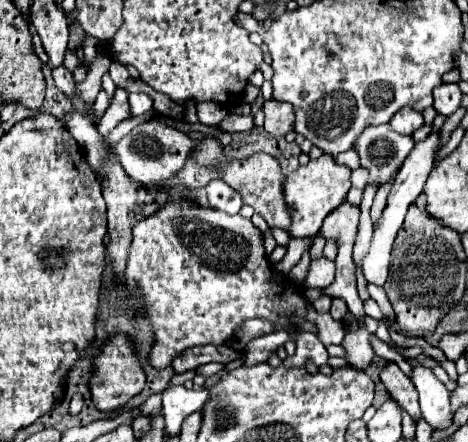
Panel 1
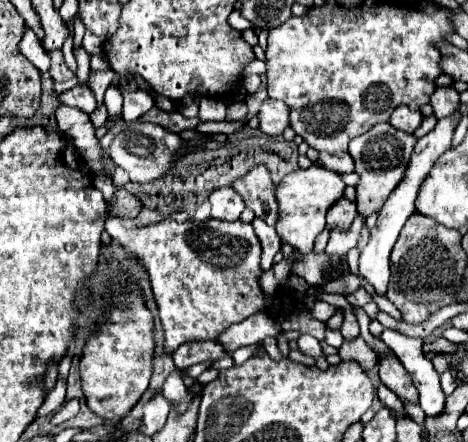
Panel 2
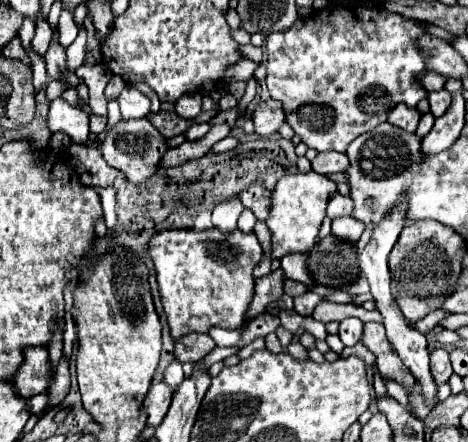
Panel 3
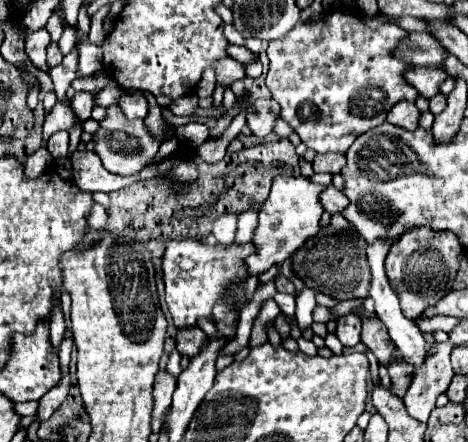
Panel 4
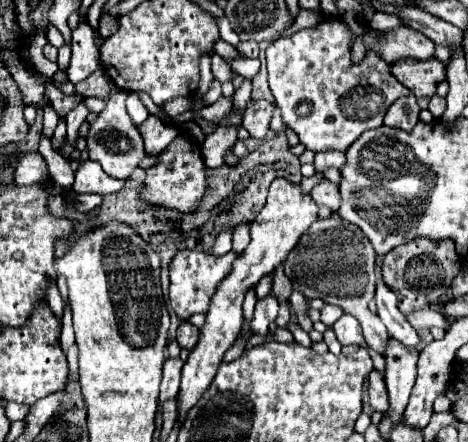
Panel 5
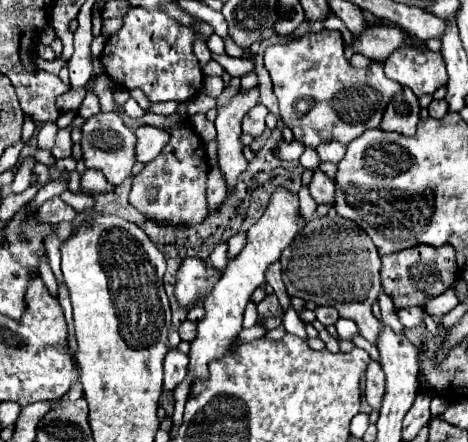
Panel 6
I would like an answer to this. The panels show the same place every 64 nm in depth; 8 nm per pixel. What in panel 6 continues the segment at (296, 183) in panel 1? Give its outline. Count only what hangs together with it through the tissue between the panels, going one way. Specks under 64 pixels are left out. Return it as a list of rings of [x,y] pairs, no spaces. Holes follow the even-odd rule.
[[[276,188],[262,218],[254,226],[250,226],[250,230],[246,232],[246,246],[234,260],[228,262],[226,272],[214,284],[212,292],[204,298],[206,314],[198,322],[196,340],[190,344],[188,372],[194,374],[194,380],[204,376],[204,372],[208,372],[208,362],[224,356],[230,342],[238,336],[238,332],[242,330],[244,310],[246,310],[246,304],[250,302],[252,292],[266,282],[264,272],[268,270],[272,262],[280,260],[282,250],[288,248],[288,244],[292,244],[292,236],[300,232],[300,226],[304,226],[304,220],[298,216],[298,196],[290,194],[284,188]]]

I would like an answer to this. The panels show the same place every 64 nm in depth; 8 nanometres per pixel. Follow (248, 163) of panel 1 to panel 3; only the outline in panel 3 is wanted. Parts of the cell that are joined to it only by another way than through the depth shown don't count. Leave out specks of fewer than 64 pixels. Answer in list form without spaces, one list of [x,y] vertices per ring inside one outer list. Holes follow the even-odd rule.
[[[252,184],[248,190],[244,190],[240,194],[244,208],[250,208],[258,220],[266,220],[268,218],[268,204],[270,204],[270,192],[260,186],[260,184]]]

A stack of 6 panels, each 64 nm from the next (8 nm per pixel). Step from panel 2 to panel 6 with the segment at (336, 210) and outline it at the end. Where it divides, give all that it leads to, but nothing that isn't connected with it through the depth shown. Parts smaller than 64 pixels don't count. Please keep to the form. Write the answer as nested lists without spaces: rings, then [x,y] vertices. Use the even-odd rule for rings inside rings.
[[[320,168],[312,170],[310,194],[318,204],[332,204],[334,202],[334,180],[330,180]]]

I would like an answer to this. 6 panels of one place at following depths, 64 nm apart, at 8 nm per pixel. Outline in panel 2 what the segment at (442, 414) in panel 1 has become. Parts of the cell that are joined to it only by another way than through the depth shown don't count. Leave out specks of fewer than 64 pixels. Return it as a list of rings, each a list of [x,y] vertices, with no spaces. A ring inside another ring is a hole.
[[[394,328],[382,332],[382,342],[400,358],[404,368],[414,380],[414,386],[420,392],[420,408],[426,416],[438,416],[444,410],[444,392],[440,388],[440,376],[432,368],[432,362],[426,358],[422,338],[410,338]]]

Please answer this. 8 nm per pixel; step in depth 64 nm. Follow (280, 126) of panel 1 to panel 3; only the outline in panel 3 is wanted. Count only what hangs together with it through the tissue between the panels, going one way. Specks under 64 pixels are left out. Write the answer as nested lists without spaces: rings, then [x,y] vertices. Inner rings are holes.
[[[264,100],[252,110],[252,122],[254,122],[254,132],[258,136],[270,136],[276,134],[280,124],[284,122],[284,110],[280,108],[280,102],[276,100]]]

